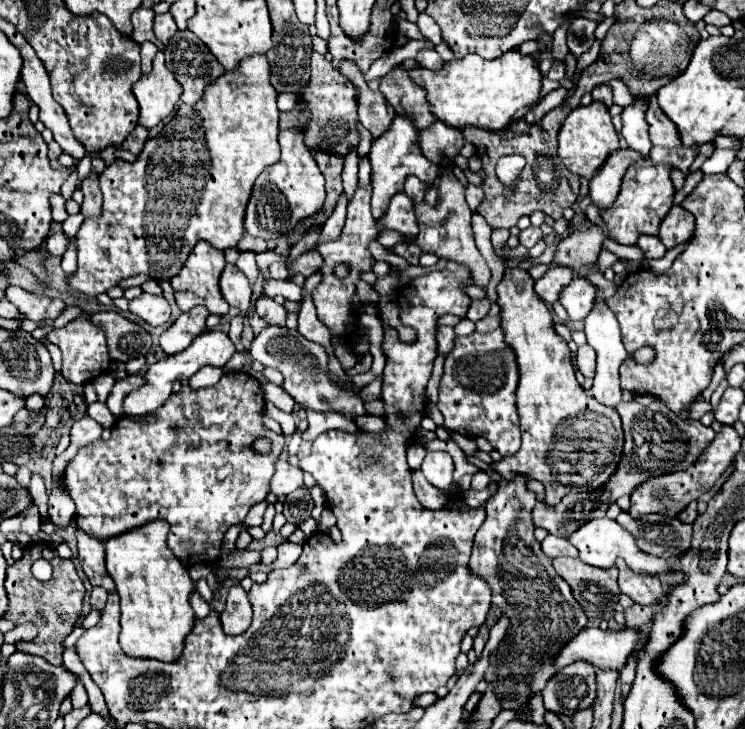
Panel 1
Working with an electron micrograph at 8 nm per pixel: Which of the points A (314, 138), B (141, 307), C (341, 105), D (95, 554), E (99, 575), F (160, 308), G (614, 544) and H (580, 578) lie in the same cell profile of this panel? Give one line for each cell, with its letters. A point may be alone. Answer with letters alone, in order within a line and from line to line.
A C
B F
D E
G
H

